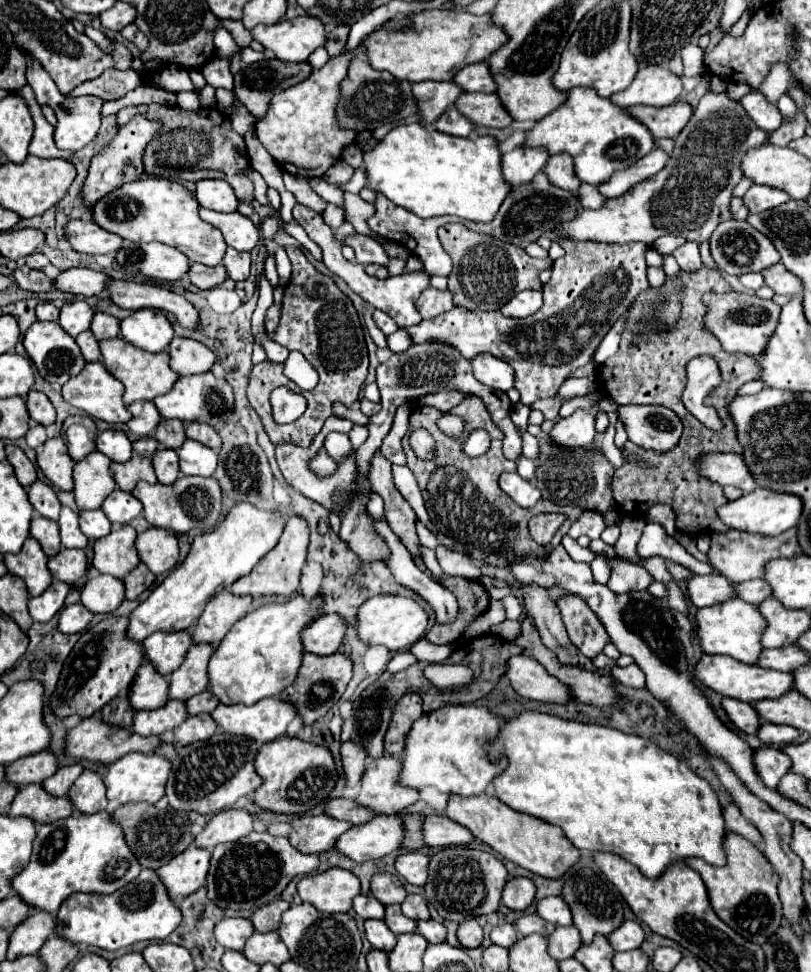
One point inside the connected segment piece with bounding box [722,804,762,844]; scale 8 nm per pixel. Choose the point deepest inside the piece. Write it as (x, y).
(734, 821)

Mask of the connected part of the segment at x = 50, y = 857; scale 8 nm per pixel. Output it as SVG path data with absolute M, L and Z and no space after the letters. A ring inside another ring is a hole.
M108 812L92 816L72 814L66 820L38 826L32 858L28 866L12 878L12 890L32 910L56 914L70 894L112 894L132 882L140 870L140 864L132 858L132 852L124 842L124 834L120 834L120 826L108 818Z

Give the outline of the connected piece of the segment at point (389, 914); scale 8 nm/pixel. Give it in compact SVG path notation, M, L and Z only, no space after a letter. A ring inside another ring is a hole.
M398 904L386 906L386 918L384 922L388 924L388 928L398 936L398 934L406 934L406 932L416 932L416 922L406 918L402 914L402 908Z

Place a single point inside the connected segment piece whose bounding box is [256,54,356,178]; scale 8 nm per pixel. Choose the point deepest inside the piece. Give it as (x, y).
(298, 131)

